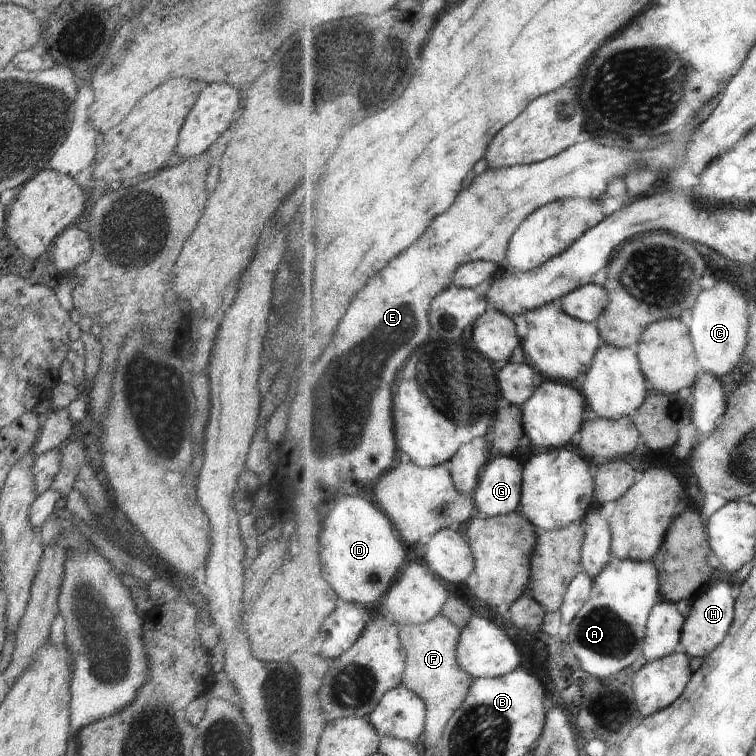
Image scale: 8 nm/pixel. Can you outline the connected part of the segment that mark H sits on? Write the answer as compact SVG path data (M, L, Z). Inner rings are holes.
M720 584L708 594L701 594L692 603L692 609L687 617L684 627L684 636L681 650L689 654L690 657L708 658L726 640L726 636L734 626L734 616L736 616L736 598L732 594L730 584Z

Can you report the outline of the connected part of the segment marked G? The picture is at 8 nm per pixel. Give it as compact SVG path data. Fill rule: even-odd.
M500 456L492 460L476 490L476 506L482 514L512 514L522 504L524 468L516 458Z

